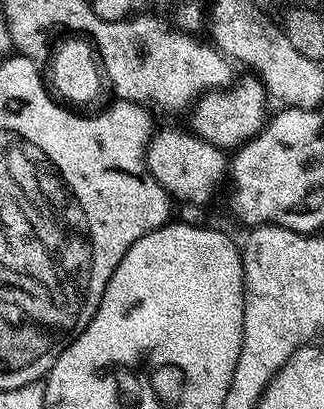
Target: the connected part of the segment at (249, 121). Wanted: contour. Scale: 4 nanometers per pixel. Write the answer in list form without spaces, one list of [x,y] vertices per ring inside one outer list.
[[[254,75],[251,76],[237,81],[228,92],[208,91],[194,101],[194,135],[208,140],[210,144],[217,144],[224,150],[235,150],[262,131],[269,119],[269,111],[267,112],[269,97],[263,81]]]

